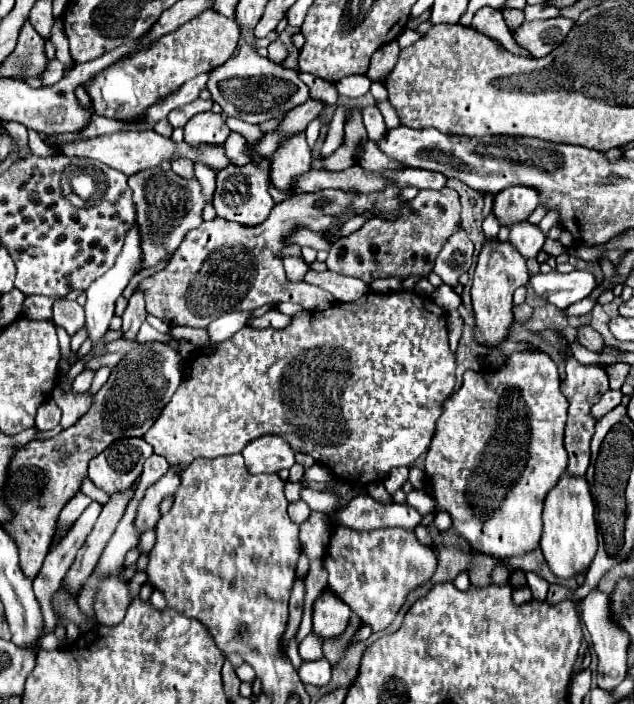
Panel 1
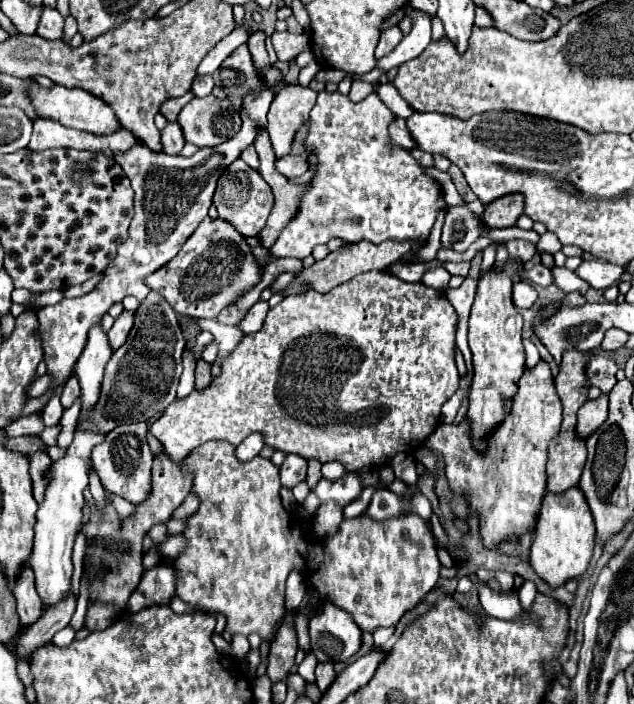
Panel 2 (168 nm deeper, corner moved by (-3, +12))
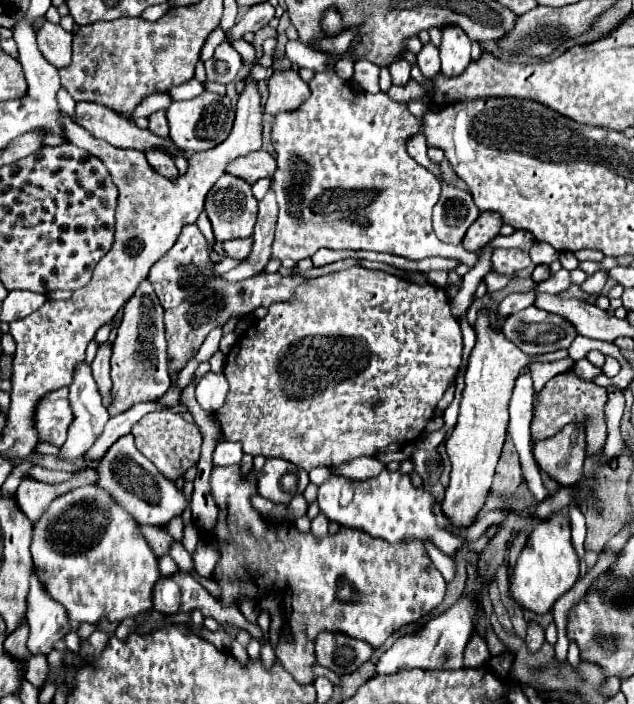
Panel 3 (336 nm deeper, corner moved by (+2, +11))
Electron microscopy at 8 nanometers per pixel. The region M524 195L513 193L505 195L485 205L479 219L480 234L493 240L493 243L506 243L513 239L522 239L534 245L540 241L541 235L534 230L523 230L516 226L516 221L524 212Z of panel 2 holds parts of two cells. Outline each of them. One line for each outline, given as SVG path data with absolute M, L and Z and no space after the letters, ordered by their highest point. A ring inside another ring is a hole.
M513 193L505 195L485 205L482 221L489 228L506 228L515 226L524 212L524 195Z
M479 219L480 234L493 240L493 243L506 243L513 239L522 239L532 242L534 245L540 241L541 235L534 230L523 230L518 226L509 226L506 228L489 228L484 224L482 219Z

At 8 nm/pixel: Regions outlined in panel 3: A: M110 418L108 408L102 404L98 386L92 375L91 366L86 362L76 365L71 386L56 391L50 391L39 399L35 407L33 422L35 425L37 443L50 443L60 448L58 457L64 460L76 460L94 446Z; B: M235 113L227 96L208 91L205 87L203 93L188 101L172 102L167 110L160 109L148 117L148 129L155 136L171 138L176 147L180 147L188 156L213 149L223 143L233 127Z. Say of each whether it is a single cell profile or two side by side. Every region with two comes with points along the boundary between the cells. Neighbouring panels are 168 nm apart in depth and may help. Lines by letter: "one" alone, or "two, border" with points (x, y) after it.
A: two, border (68, 388), (67, 395), (72, 417), (67, 429), (66, 438), (59, 447)
B: two, border (166, 110), (165, 117), (168, 124), (169, 137)

